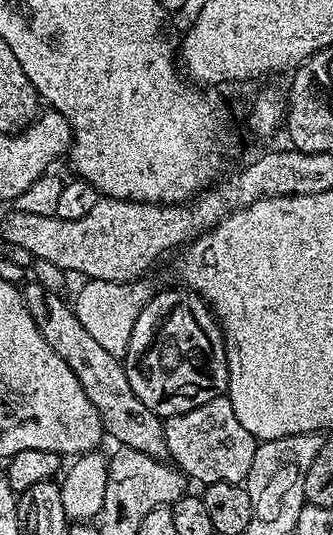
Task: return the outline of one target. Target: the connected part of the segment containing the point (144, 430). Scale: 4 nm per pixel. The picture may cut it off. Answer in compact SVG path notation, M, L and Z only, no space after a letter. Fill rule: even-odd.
M27 285L22 286L21 292L25 307L41 331L45 343L49 343L49 347L53 347L53 351L57 351L65 363L69 363L73 375L77 375L77 383L81 383L81 391L85 391L85 395L89 395L89 403L97 407L104 434L112 437L116 446L141 451L150 457L166 458L164 418L149 411L149 407L145 407L145 403L133 395L133 387L129 387L122 360L109 355L109 351L104 351L93 340L93 335L81 327L81 319L77 319L74 308L70 304L66 305L53 290L43 285Z

